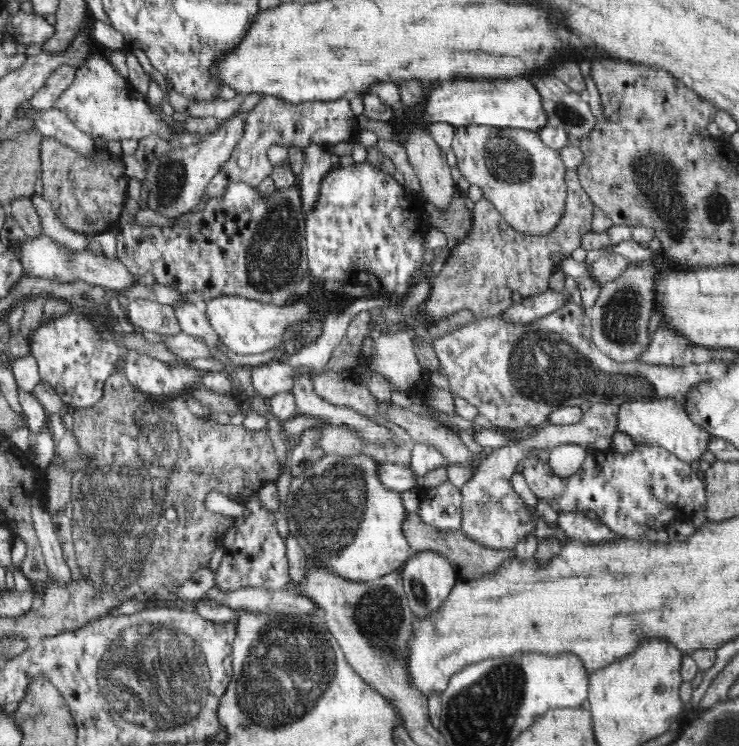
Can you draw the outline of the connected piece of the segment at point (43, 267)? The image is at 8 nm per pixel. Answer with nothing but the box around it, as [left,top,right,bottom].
[16,233,134,291]

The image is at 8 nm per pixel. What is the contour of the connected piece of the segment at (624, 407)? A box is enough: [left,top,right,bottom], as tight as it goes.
[617,397,710,463]

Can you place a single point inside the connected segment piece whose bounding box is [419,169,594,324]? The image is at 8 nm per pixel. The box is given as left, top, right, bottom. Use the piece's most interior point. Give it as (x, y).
(481, 273)

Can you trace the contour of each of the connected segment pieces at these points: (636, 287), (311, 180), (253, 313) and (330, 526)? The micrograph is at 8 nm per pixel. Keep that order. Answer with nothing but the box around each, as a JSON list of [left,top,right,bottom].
[[588,258,659,362],[298,143,335,214],[203,296,323,354],[286,452,411,582]]

